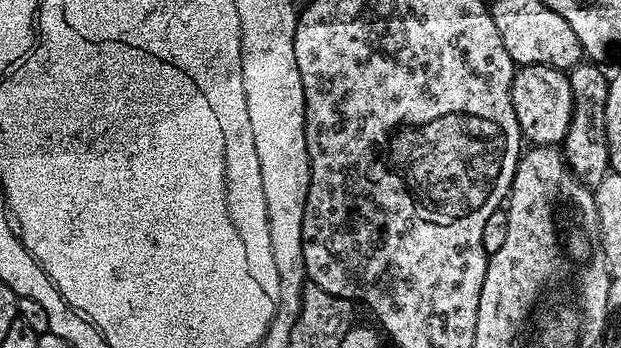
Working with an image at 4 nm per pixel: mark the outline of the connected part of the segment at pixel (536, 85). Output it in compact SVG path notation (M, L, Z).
M542 65L520 67L512 76L512 104L514 117L518 117L521 136L529 144L538 147L563 144L572 116L570 81L565 72Z

